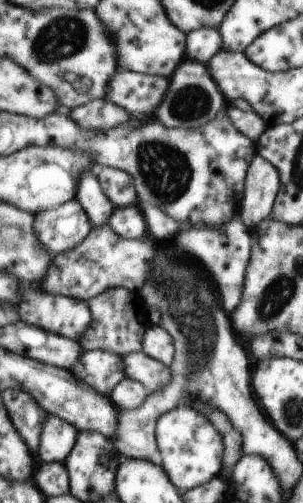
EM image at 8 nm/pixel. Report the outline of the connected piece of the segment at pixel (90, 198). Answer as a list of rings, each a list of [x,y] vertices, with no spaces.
[[[88,169],[86,173],[82,173],[75,200],[80,203],[90,219],[91,227],[100,227],[104,223],[109,223],[115,206],[100,188],[95,170]]]

